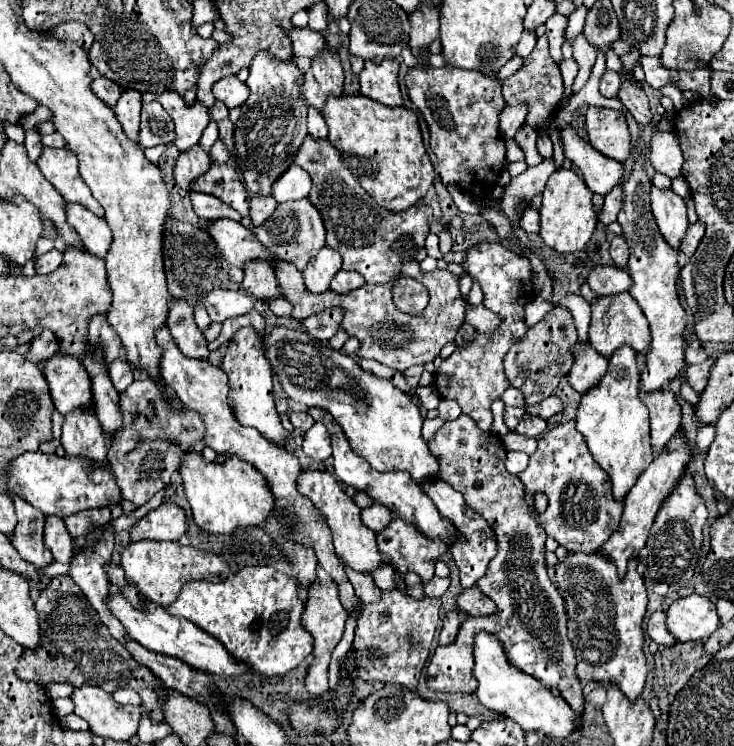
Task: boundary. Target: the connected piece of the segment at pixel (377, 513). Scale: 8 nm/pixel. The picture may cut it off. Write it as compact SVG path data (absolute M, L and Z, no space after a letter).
M374 504L366 510L362 510L362 520L370 530L374 530L378 534L390 524L390 512L386 508L382 508L380 504Z

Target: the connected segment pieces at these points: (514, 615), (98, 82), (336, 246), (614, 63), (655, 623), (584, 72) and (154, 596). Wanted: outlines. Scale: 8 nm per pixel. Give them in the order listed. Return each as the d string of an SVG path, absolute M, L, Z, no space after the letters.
M460 414L456 420L446 422L430 442L430 452L440 460L440 478L452 488L464 494L464 502L478 512L490 528L496 532L498 556L490 562L488 572L476 582L480 590L492 598L498 606L494 616L488 618L466 618L460 624L460 632L454 644L438 646L430 666L426 668L428 686L442 692L464 692L476 690L472 678L472 644L474 634L480 630L492 632L504 644L508 660L526 674L538 678L546 688L558 688L560 696L576 712L576 730L580 728L580 716L584 710L582 684L576 678L576 656L572 642L566 636L566 610L564 600L556 586L546 574L544 542L546 532L540 528L524 502L524 486L518 476L510 474L504 466L506 450L502 440L476 428L470 416Z
M100 76L100 78L96 78L94 82L92 82L92 90L94 90L94 94L100 98L100 100L104 100L108 106L116 106L116 102L118 102L118 98L120 98L120 92L122 92L122 88L120 86L116 86L116 84L112 84L112 80L108 80L108 78L104 78L104 76Z
M310 134L304 138L300 152L296 154L296 164L312 178L308 200L322 214L326 226L326 248L340 252L344 260L342 270L360 272L368 284L386 284L400 272L404 262L416 260L416 254L430 232L432 208L428 204L420 202L404 212L388 212L388 208L380 208L372 196L364 192L356 176L344 168L340 152L328 140Z
M610 49L606 55L606 67L609 70L614 70L620 74L621 78L630 80L630 74L624 72L623 64L620 58Z
M662 610L654 612L648 620L648 628L646 628L648 636L656 642L656 644L666 644L666 646L672 646L676 644L676 638L668 632L666 628L666 614Z
M578 34L572 42L572 50L574 50L574 60L578 62L580 70L578 70L578 76L572 84L572 92L578 92L590 78L590 72L592 72L592 66L594 66L594 60L596 60L596 48L592 48L586 40L584 40L584 34Z
M154 540L132 542L128 548L124 548L122 568L126 572L126 578L138 588L138 592L156 606L170 606L178 598L178 592L184 582L190 580L222 582L230 572L228 564L214 552L198 550L194 546L182 546L178 542L154 542Z

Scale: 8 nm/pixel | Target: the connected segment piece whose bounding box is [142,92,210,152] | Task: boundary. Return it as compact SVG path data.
M146 92L142 96L142 100L144 102L158 101L170 114L170 118L174 120L174 126L176 126L174 144L178 146L180 152L198 144L202 130L210 122L208 110L200 102L184 104L184 100L180 100L178 92L162 92L160 96L156 96L154 92Z

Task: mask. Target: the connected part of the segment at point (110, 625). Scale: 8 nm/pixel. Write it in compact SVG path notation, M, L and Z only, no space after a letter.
M106 532L100 542L88 546L80 554L74 554L70 560L70 576L86 594L94 610L98 612L102 624L110 630L110 634L124 644L128 640L128 632L120 624L120 620L110 612L106 598L108 598L108 574L104 564L112 556L114 550L114 534Z

